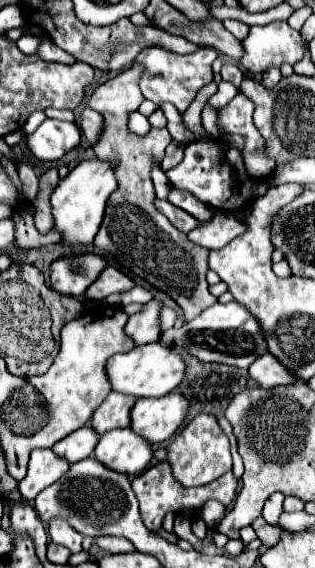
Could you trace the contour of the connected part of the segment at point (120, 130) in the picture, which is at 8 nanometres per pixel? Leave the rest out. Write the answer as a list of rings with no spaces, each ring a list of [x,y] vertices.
[[[135,63],[131,69],[119,73],[117,77],[97,87],[87,101],[87,105],[103,117],[103,131],[97,143],[91,145],[91,149],[99,159],[115,161],[115,171],[119,179],[119,189],[107,201],[105,219],[101,223],[99,233],[95,235],[95,245],[111,253],[125,269],[143,277],[155,289],[161,289],[167,295],[171,295],[183,309],[185,319],[191,321],[217,301],[217,297],[209,293],[207,289],[209,285],[205,281],[205,273],[209,271],[207,267],[209,249],[191,243],[187,235],[181,233],[177,227],[173,227],[169,219],[163,217],[161,211],[157,211],[155,207],[155,187],[151,179],[151,169],[155,165],[161,165],[165,147],[171,143],[171,135],[167,127],[151,129],[143,137],[129,131],[127,127],[129,113],[137,111],[145,100],[139,88],[141,75],[143,75],[143,65]]]

